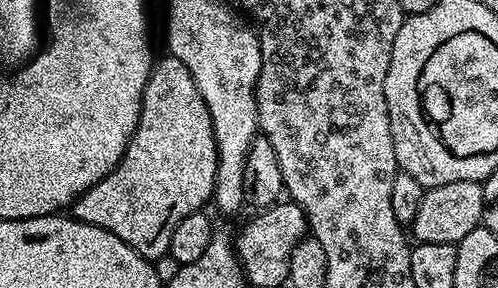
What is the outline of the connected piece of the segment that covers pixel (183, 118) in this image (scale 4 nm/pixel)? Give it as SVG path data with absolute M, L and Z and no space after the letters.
M163 54L160 60L158 57L152 63L149 82L143 91L139 121L121 162L105 178L101 178L101 182L79 195L73 205L73 216L89 226L101 226L101 230L117 234L121 242L154 262L167 255L169 238L173 238L177 222L200 211L203 203L214 197L216 178L217 142L213 138L213 122L201 98L201 90L184 62L170 54Z

